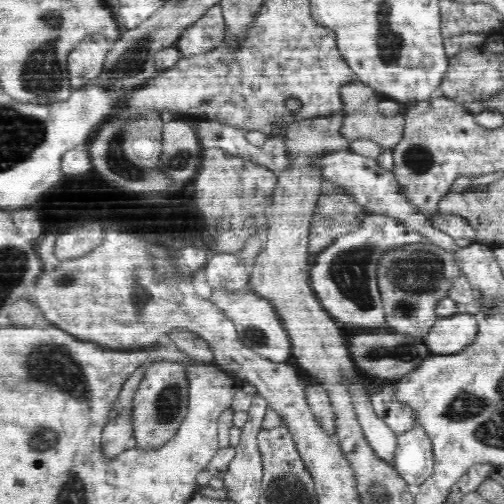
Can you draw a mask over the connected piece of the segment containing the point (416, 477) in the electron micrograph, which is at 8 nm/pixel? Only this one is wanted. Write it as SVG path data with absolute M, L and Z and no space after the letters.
M417 421L404 432L397 433L397 446L392 465L398 474L416 490L434 472L433 442Z

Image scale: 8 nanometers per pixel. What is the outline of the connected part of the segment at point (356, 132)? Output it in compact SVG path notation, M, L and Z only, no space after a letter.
M360 82L352 88L344 88L343 92L348 112L342 112L345 117L341 132L349 142L358 138L368 139L390 150L400 142L404 117L400 114L382 115L377 107L381 99L376 98L377 91Z

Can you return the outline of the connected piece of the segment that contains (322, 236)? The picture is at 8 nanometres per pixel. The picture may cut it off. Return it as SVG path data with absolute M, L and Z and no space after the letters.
M328 181L322 182L320 196L309 224L309 251L323 251L340 235L356 229L366 215L366 211L348 195L344 195L340 187Z

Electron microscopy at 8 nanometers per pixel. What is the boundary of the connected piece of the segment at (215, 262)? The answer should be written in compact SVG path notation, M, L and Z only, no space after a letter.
M211 251L202 270L212 293L246 290L249 267L239 260L236 253Z

